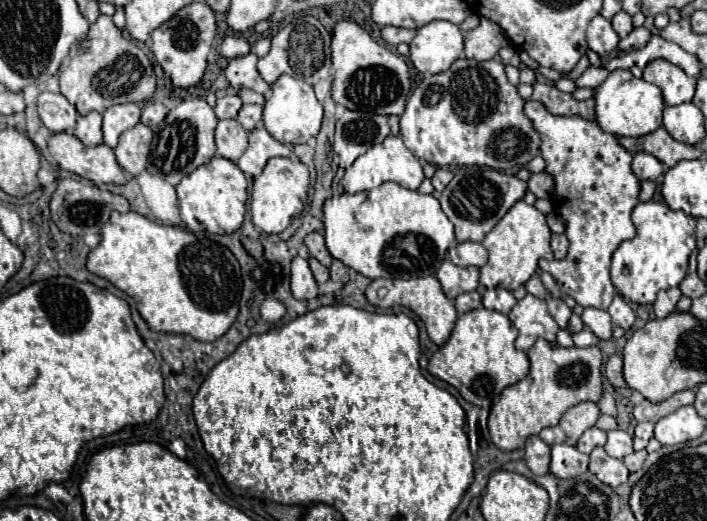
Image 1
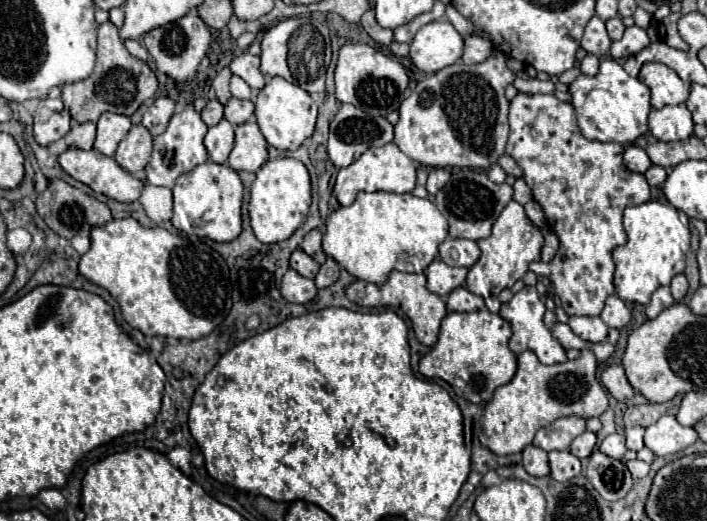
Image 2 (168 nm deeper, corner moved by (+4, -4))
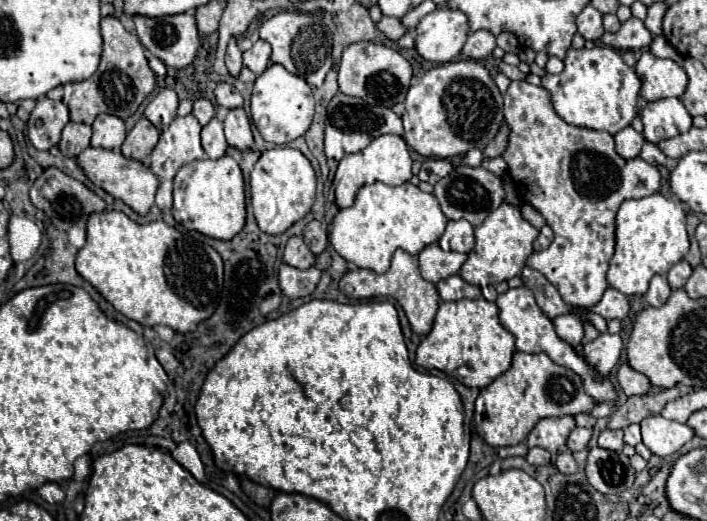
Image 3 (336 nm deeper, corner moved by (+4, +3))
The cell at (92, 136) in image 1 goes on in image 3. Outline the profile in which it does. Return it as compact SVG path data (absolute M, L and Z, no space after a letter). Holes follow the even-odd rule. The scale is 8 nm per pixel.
M69 121L63 129L63 137L57 147L65 157L75 159L83 149L89 147L89 141L91 141L91 127L85 123Z

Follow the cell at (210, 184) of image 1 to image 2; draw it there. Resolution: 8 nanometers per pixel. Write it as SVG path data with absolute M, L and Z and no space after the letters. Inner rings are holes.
M205 162L177 178L173 188L175 208L171 222L179 232L211 238L215 242L231 242L241 234L241 200L243 184L239 174L227 164Z

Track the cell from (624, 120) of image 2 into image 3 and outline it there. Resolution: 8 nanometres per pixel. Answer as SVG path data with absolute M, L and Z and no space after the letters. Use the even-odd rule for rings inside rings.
M595 45L591 49L569 49L565 67L557 75L543 75L541 85L551 95L555 113L577 127L607 131L615 135L623 127L631 125L639 113L639 89L641 81L633 67L625 65L619 51L607 45Z

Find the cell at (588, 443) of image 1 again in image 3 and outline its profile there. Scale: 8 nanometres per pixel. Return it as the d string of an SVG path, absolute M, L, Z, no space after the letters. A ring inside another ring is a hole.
M577 427L577 429L573 429L573 431L569 433L569 437L567 437L567 447L569 447L571 451L581 451L581 449L587 447L589 439L591 439L591 429Z

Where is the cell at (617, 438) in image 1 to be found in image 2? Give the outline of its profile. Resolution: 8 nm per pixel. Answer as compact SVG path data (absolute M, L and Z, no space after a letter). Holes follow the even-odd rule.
M611 434L611 436L607 436L603 442L601 442L601 446L599 446L599 450L603 452L603 454L607 454L609 458L615 458L615 460L623 460L623 456L625 456L625 452L627 452L627 446L625 446L625 438L621 436L621 434Z

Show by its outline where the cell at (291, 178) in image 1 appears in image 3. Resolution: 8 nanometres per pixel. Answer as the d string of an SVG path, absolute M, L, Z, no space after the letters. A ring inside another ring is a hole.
M277 147L265 151L251 171L251 203L259 229L267 235L285 233L295 221L303 219L315 201L315 169L297 149Z

